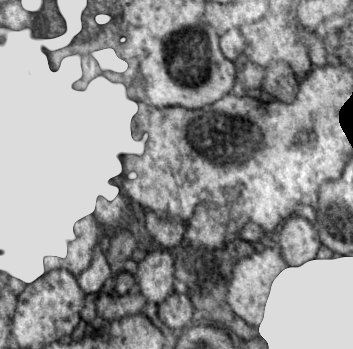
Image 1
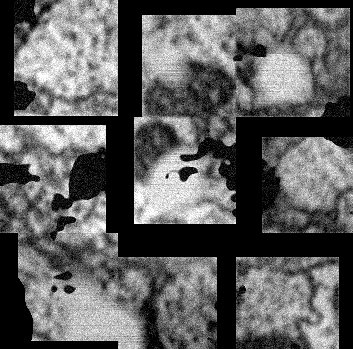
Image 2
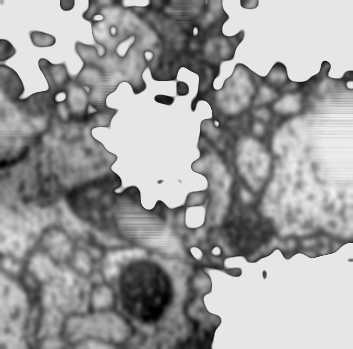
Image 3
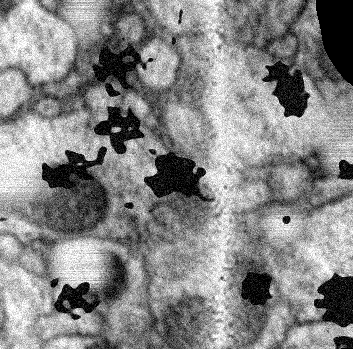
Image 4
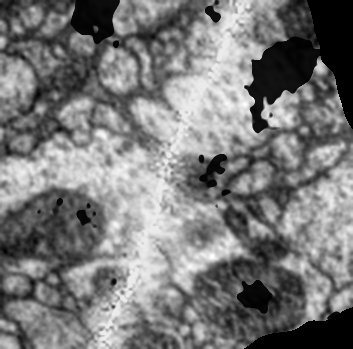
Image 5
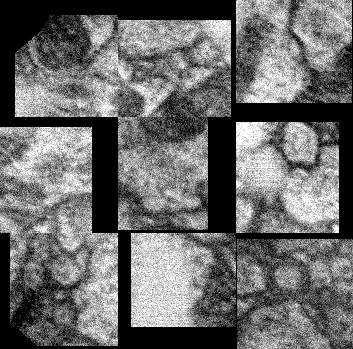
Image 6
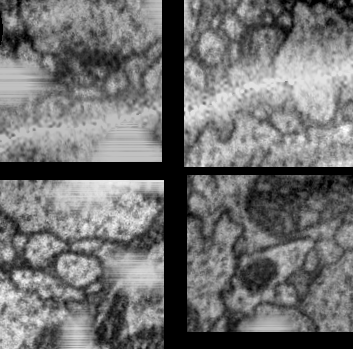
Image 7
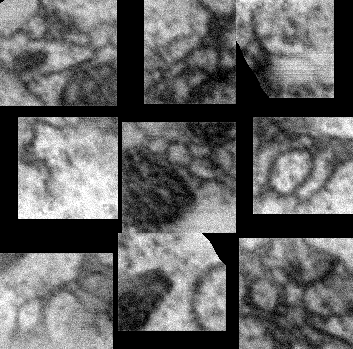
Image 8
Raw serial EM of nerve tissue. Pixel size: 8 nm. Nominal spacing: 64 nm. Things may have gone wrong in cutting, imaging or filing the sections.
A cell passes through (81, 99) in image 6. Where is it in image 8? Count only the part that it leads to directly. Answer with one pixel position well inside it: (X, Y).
(30, 58)

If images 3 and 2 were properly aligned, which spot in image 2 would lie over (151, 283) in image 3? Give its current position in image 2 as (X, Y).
(149, 142)

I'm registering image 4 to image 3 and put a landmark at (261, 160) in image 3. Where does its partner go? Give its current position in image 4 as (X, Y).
(197, 130)

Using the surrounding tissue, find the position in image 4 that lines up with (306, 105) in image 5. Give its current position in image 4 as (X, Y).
(318, 137)

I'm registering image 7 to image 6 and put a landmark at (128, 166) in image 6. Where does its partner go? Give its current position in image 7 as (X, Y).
(206, 206)

